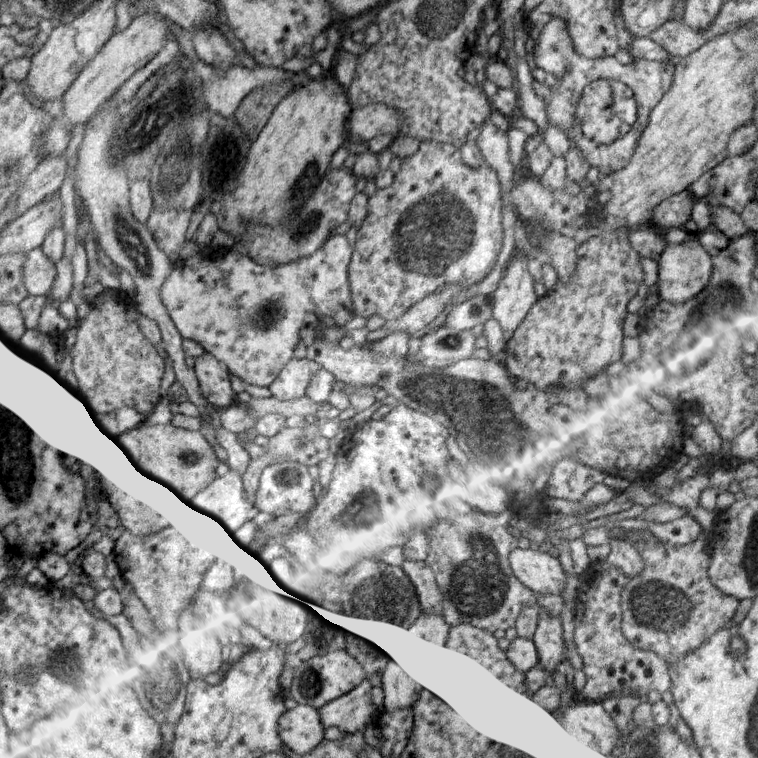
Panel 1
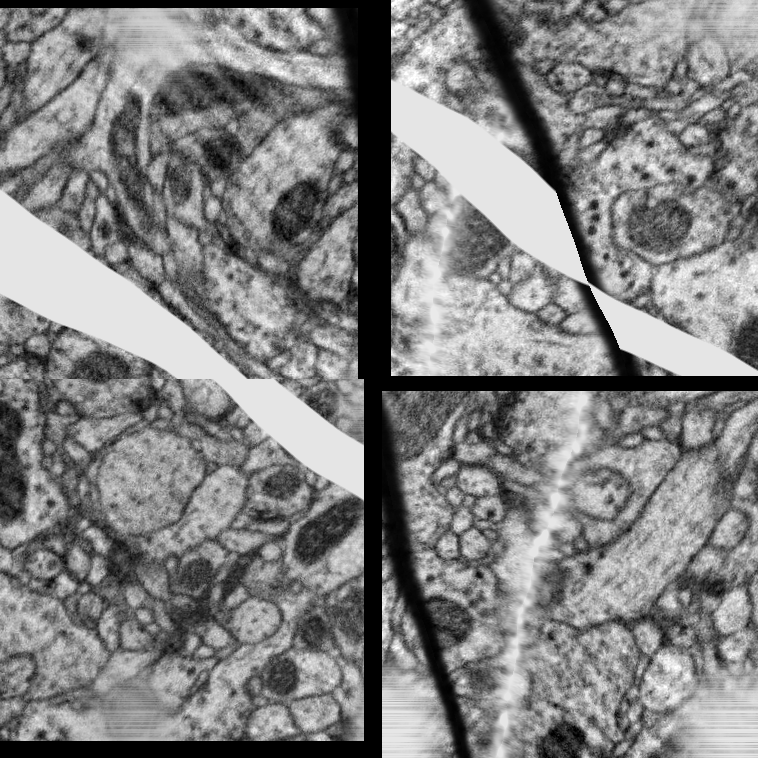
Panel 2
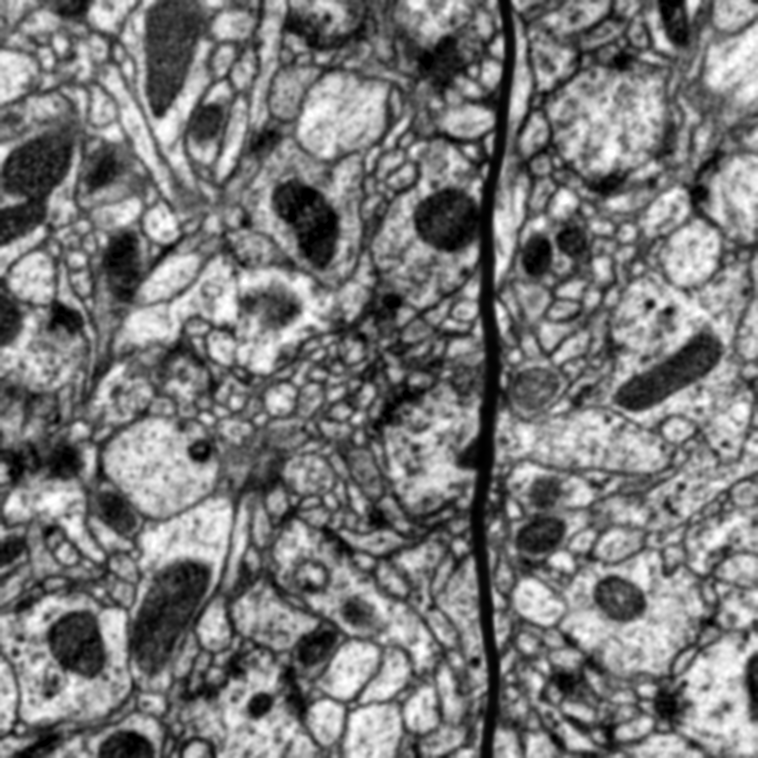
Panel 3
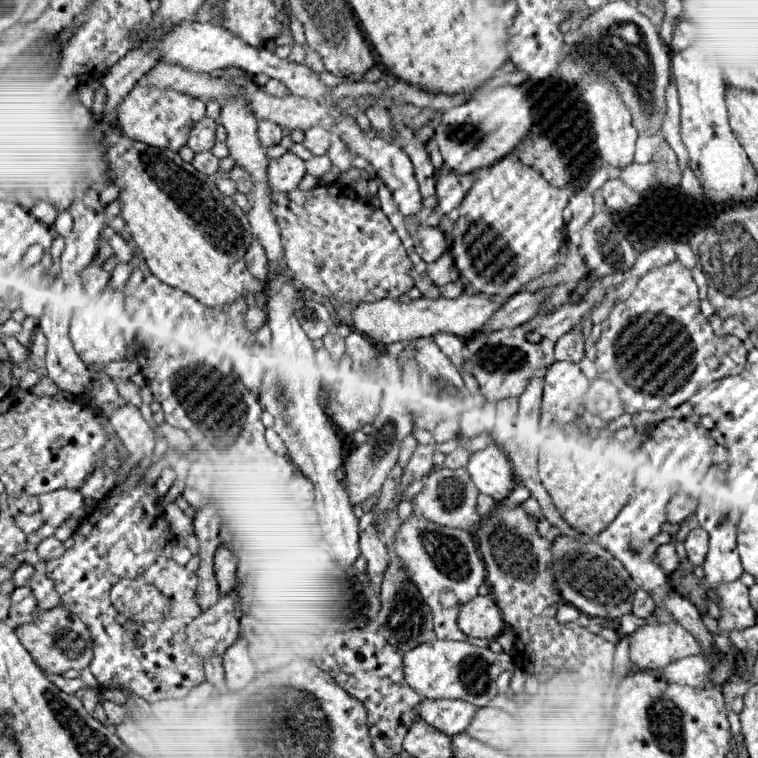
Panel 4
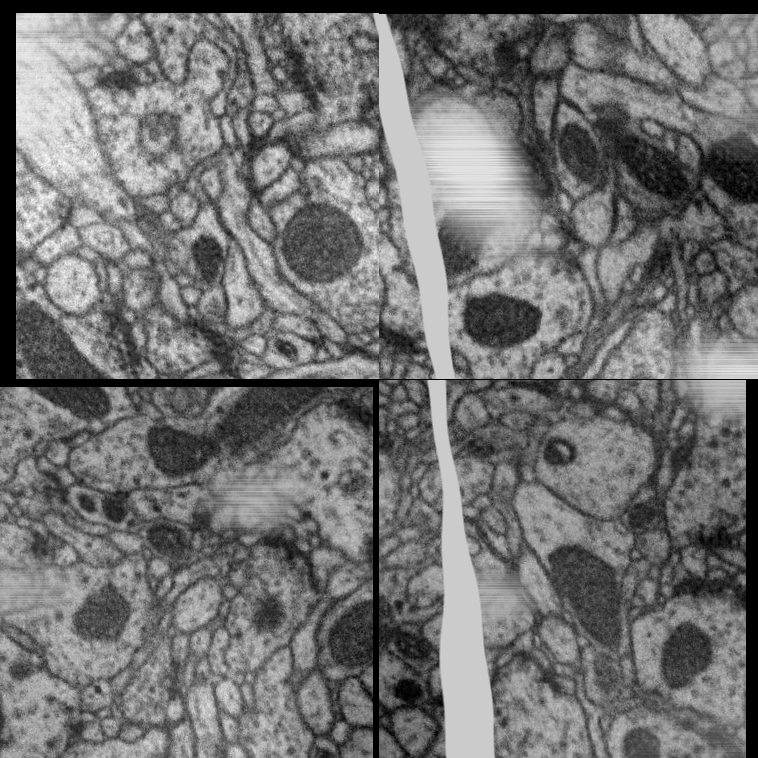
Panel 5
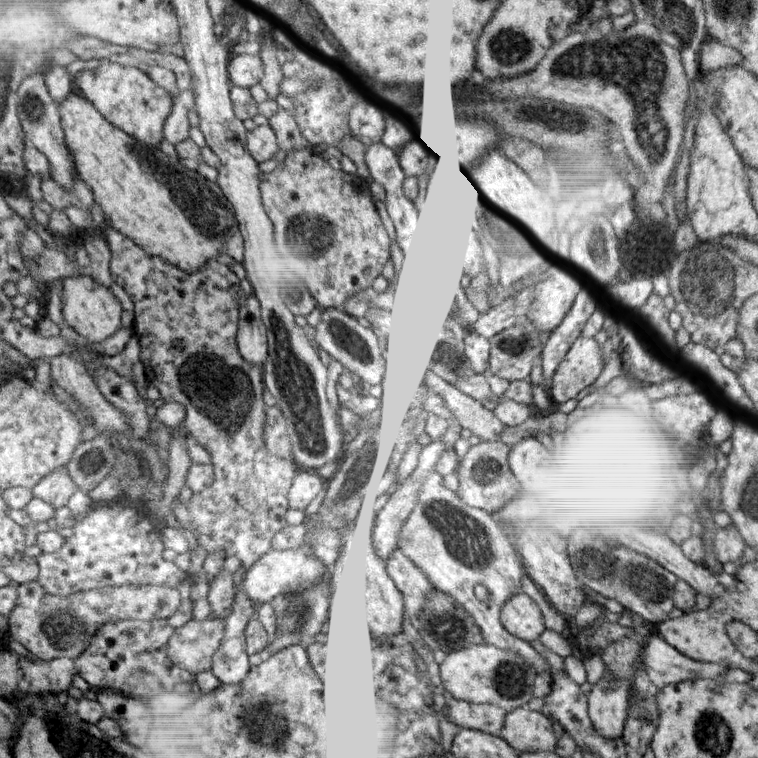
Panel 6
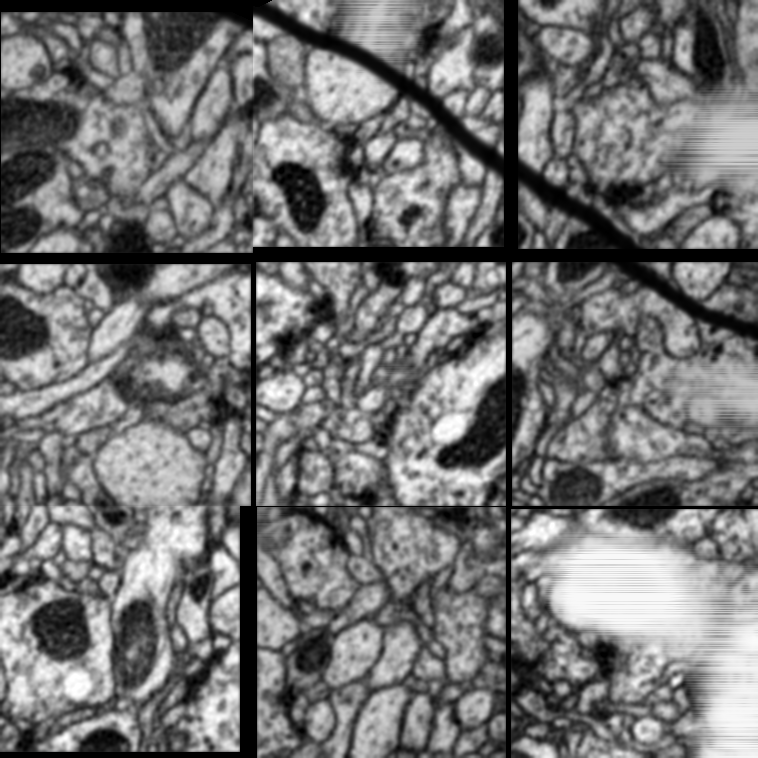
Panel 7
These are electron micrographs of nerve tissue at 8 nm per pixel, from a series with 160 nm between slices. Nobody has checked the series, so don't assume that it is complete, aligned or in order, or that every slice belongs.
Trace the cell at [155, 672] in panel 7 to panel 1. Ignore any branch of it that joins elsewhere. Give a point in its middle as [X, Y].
[166, 568]

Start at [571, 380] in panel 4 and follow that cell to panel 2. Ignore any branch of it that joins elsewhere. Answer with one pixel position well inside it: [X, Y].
[205, 391]

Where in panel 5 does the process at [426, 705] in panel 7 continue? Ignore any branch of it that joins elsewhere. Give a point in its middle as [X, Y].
[312, 696]

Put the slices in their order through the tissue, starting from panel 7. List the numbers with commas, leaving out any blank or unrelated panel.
7, 3, 5, 1, 2, 6, 4

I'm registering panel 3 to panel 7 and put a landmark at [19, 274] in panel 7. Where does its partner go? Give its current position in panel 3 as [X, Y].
[20, 273]

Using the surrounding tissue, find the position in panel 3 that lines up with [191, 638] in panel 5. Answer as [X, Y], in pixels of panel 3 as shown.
[527, 628]

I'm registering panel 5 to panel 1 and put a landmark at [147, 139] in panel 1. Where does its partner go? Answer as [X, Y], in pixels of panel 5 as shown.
[618, 152]

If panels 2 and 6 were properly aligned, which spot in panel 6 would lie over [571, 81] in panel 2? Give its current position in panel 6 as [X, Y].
[188, 481]

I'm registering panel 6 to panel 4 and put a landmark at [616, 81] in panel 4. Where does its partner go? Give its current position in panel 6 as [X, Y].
[624, 94]

